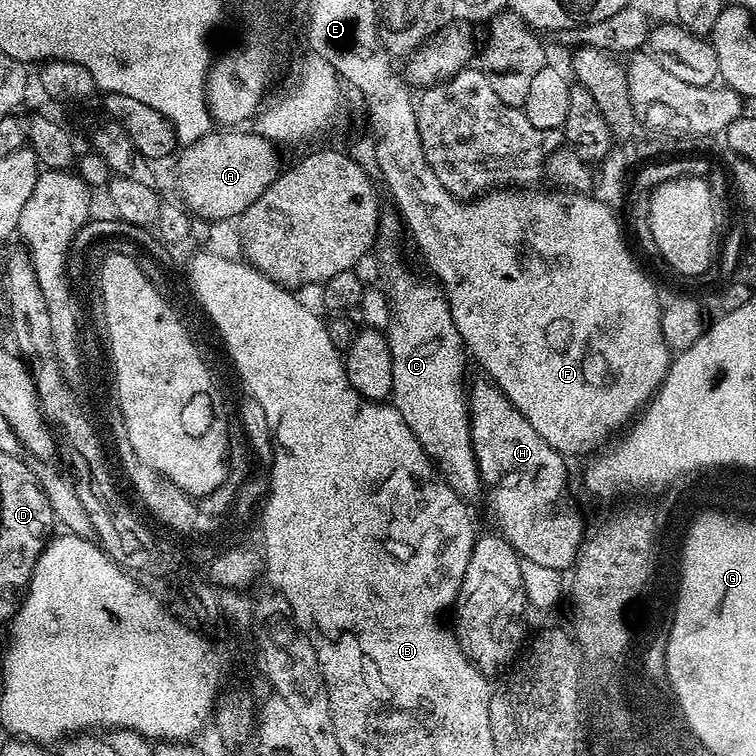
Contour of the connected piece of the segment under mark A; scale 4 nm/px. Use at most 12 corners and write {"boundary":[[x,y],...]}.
{"boundary":[[213,130],[179,153],[178,195],[235,221],[276,181],[256,130]]}

